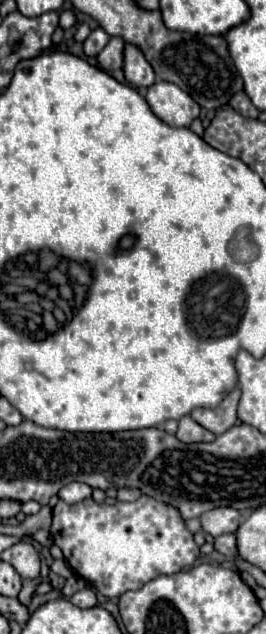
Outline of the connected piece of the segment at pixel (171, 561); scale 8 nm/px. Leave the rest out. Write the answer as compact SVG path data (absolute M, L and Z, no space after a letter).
M141 496L135 502L117 502L117 504L97 504L93 498L81 500L77 504L67 504L63 500L53 508L53 542L61 548L65 560L75 574L93 584L97 592L107 598L121 596L127 590L139 590L143 584L151 582L161 574L175 574L195 562L199 556L199 546L193 542L193 534L185 528L183 518L173 506L161 504L149 496Z

